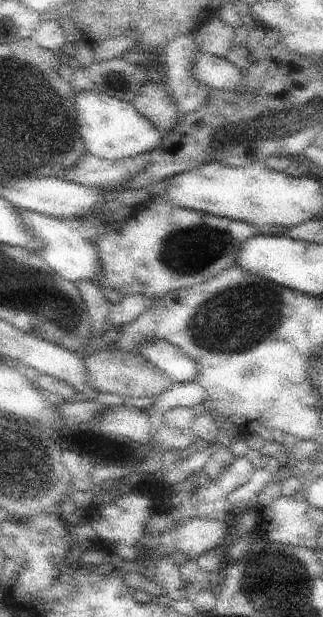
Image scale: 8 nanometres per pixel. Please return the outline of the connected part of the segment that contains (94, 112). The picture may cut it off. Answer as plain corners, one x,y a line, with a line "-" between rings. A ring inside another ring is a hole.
96,88
75,92
77,124
87,152
104,159
119,160
150,153
160,145
163,133
133,103
99,92

